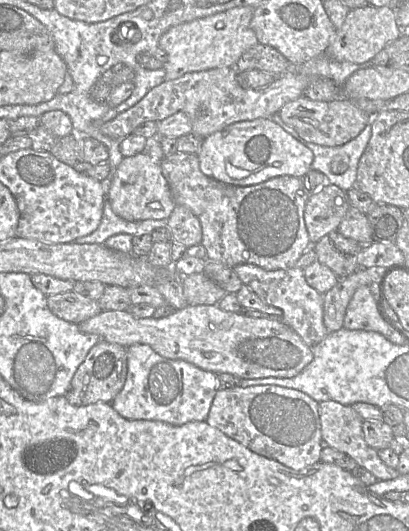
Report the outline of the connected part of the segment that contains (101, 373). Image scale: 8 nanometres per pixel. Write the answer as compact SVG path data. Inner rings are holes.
M101 340L90 349L86 358L78 367L64 397L74 406L111 403L122 390L126 381L127 362L127 350L125 347Z

